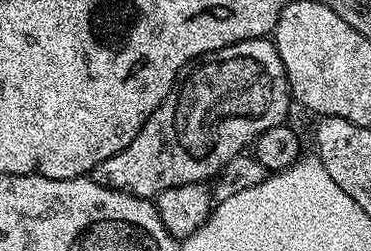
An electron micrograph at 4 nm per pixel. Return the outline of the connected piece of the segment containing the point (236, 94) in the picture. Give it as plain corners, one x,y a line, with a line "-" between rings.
265,37
233,42
216,52
208,52
202,58
195,58
185,67
160,108
156,108
156,112
148,116
140,132
136,132
132,144
116,152
116,156
96,164
92,177
101,186
127,190
138,198
151,200
156,199
164,189
193,182
206,182
213,179
222,166
232,160
232,156
243,153
262,133
285,123
290,106
292,107
292,95
286,79
286,69
273,41

